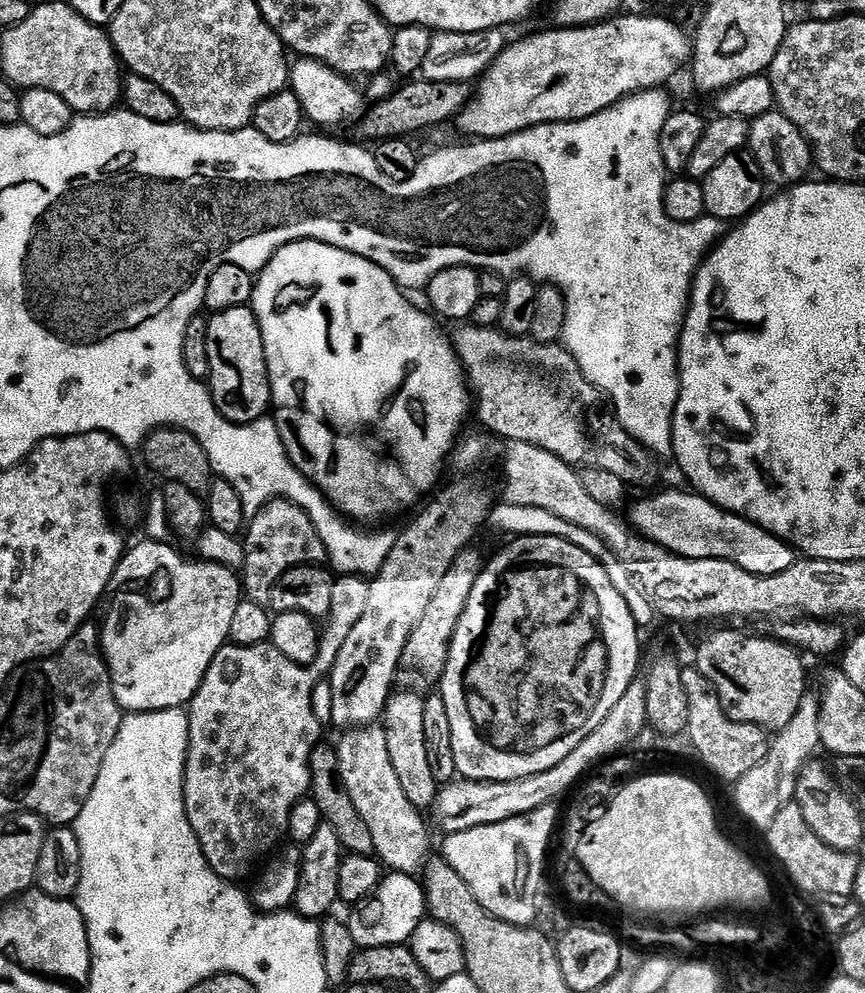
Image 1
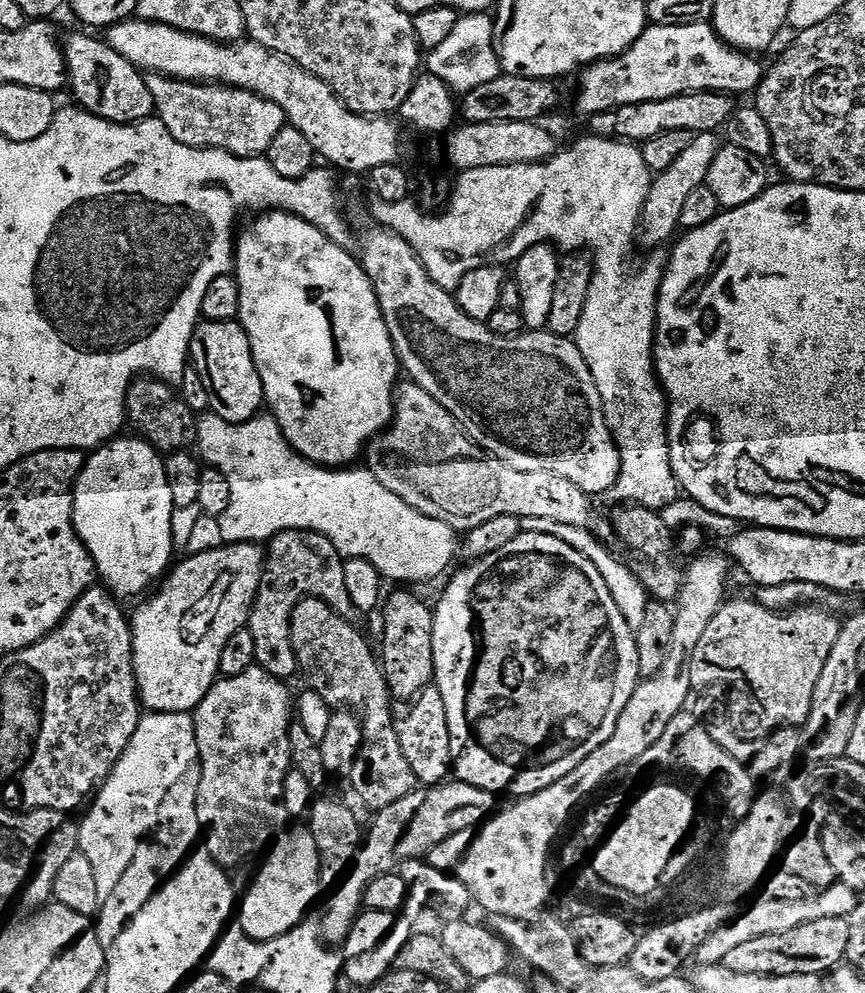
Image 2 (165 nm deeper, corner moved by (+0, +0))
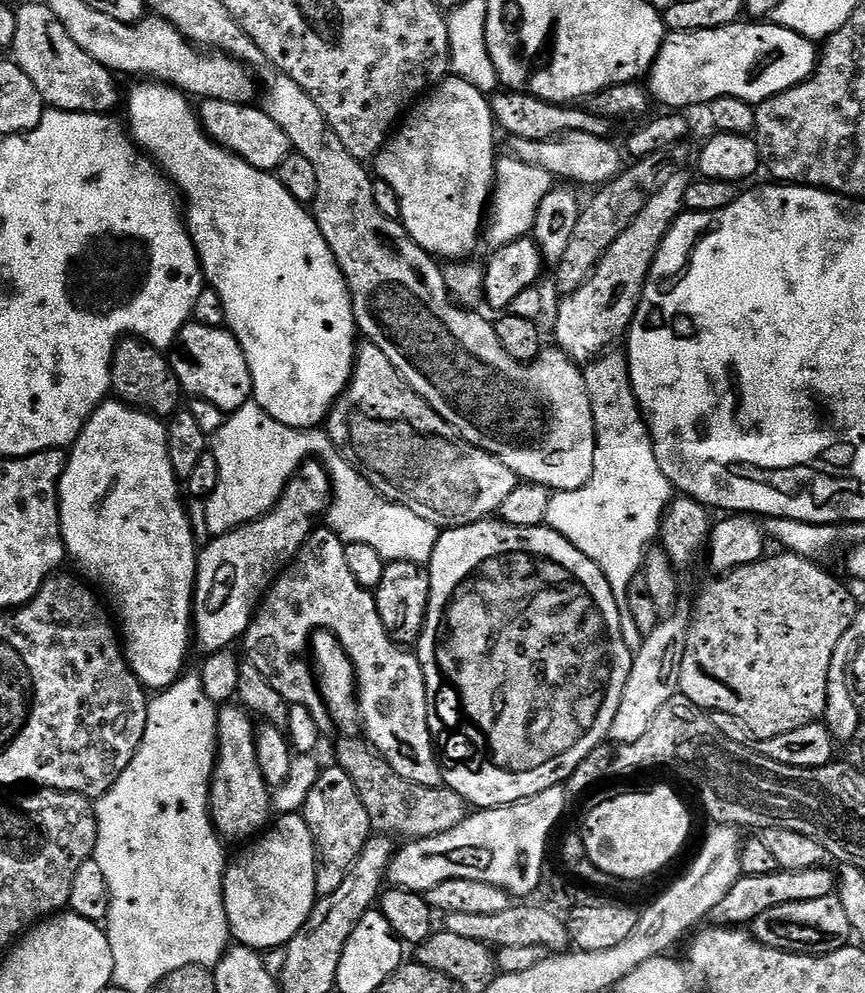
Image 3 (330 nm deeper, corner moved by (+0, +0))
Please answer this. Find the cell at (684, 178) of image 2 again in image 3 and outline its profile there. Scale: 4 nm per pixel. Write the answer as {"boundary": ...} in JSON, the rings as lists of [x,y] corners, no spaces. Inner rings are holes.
{"boundary":[[[684,172],[665,175],[659,187],[647,197],[644,209],[632,219],[631,226],[602,253],[588,275],[588,281],[563,297],[564,301],[556,308],[555,347],[559,351],[577,362],[591,362],[607,349],[604,348],[607,344],[625,335],[640,303],[644,283],[648,281],[652,259],[669,226],[685,211],[684,199],[689,183],[690,176]]]}

